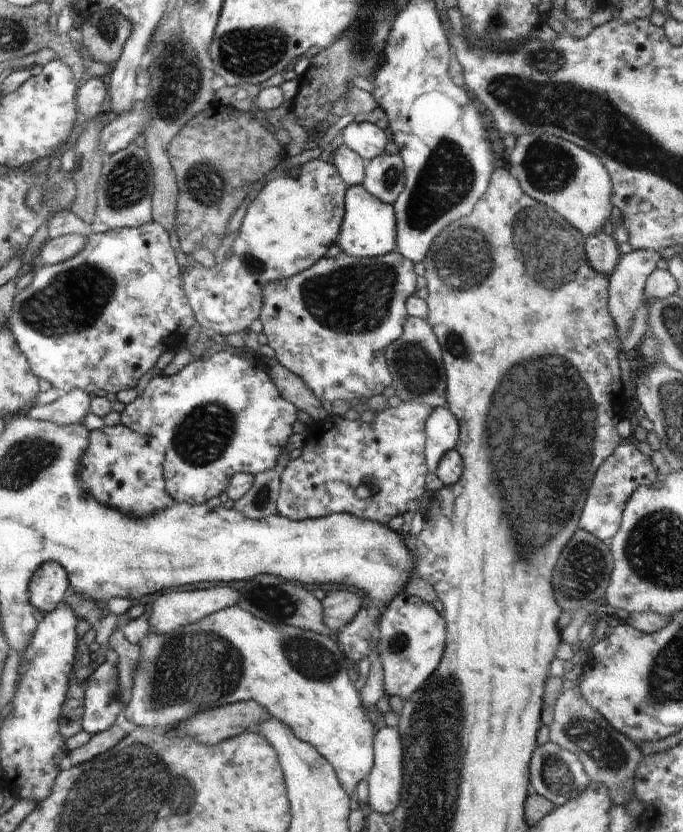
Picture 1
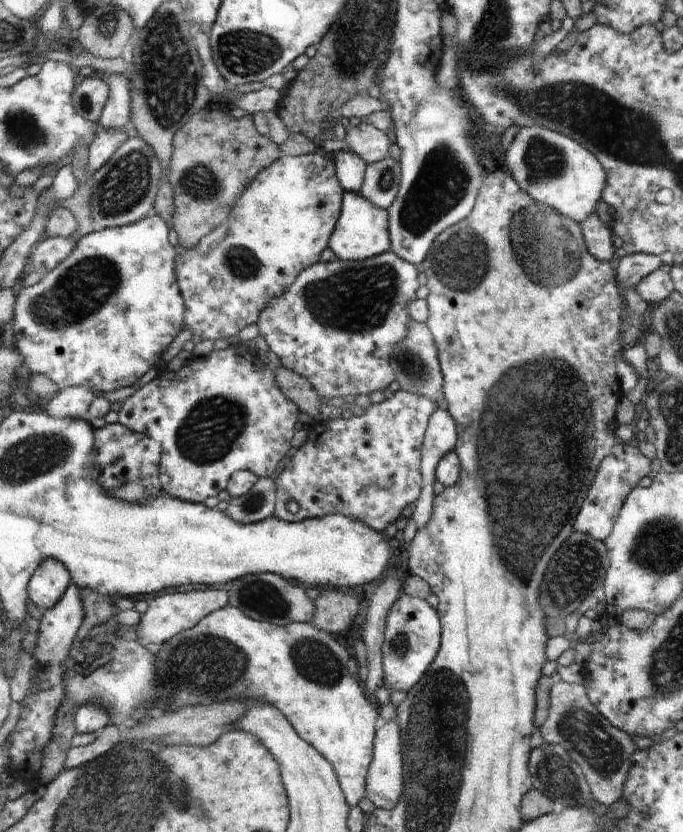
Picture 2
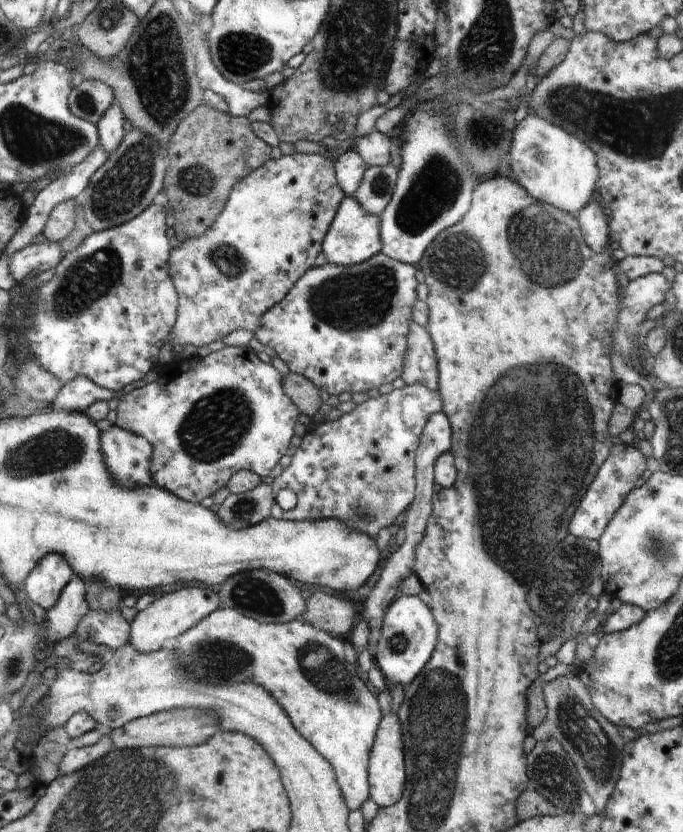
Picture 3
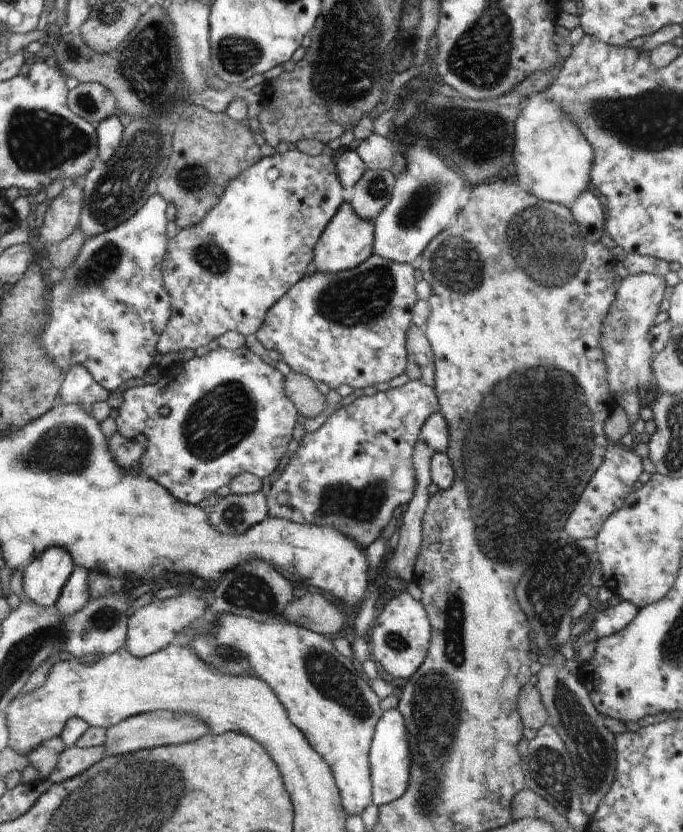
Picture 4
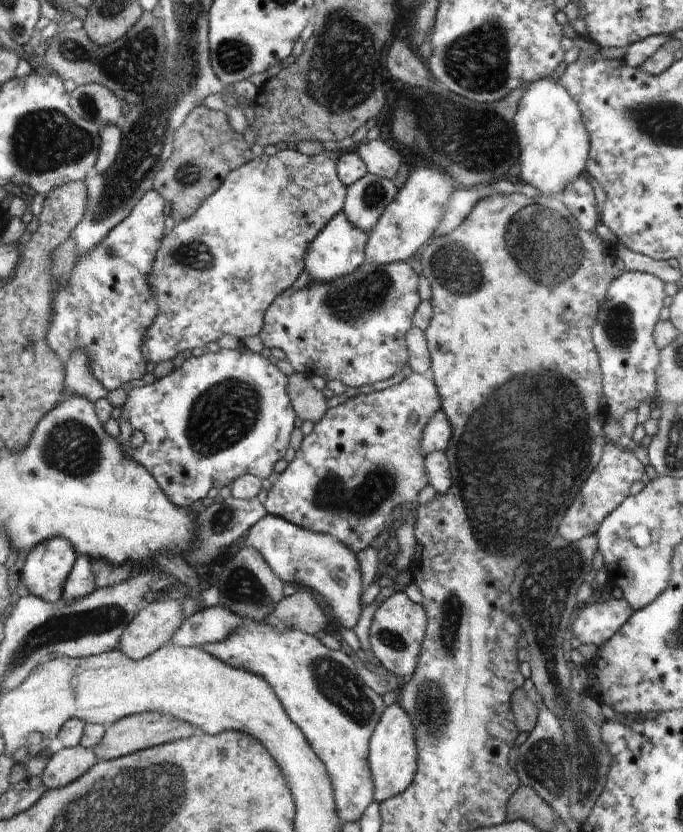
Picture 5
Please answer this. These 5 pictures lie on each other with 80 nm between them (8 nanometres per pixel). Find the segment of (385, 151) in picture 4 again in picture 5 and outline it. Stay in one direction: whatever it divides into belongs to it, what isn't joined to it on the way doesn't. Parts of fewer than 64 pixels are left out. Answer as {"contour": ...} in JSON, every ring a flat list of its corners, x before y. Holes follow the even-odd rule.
{"contour":[[381,138,371,141,362,140,353,149,366,163,368,173,394,180,402,164,402,156,390,144,386,144]]}

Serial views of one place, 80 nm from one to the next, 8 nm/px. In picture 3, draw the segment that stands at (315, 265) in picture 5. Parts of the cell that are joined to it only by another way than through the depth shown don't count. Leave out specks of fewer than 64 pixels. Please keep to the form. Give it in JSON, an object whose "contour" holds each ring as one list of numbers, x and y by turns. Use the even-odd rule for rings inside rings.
{"contour":[[354,196,344,198,344,206,340,207,340,218,336,218,336,226,332,226,332,234,328,234,328,242,324,242,324,256,328,263,338,266,350,266,367,261,380,253,381,241,380,215,369,213]]}

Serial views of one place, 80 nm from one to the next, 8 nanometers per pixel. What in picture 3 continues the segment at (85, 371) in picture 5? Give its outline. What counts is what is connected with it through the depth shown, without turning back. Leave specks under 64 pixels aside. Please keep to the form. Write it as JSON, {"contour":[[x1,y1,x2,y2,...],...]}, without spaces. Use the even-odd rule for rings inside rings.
{"contour":[[76,377,67,385,63,385,51,408,56,411,85,413,94,402,110,402,114,396,121,397,123,394,124,391,102,388,89,378]]}

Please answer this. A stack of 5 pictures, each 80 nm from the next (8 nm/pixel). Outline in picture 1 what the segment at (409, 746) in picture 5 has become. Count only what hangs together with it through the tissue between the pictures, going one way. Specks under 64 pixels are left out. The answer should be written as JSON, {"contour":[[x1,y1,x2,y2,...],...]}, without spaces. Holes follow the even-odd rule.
{"contour":[[396,727,380,728,374,734,374,768,367,778,367,804,377,813,394,813,402,798,402,743]]}

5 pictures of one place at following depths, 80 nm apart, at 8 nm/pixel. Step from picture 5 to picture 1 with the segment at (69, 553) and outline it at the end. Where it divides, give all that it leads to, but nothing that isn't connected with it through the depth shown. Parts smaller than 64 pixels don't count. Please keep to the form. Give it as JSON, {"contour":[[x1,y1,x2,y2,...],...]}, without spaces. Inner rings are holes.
{"contour":[[54,561,40,565,31,578,30,601,37,610,49,613,53,611,62,600,64,594,71,586,70,575,66,574,63,566]]}

